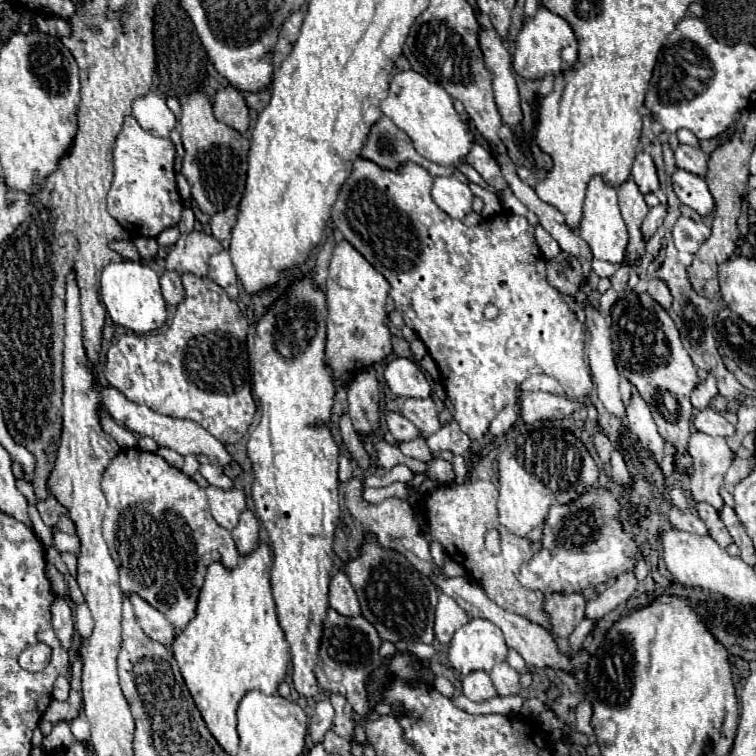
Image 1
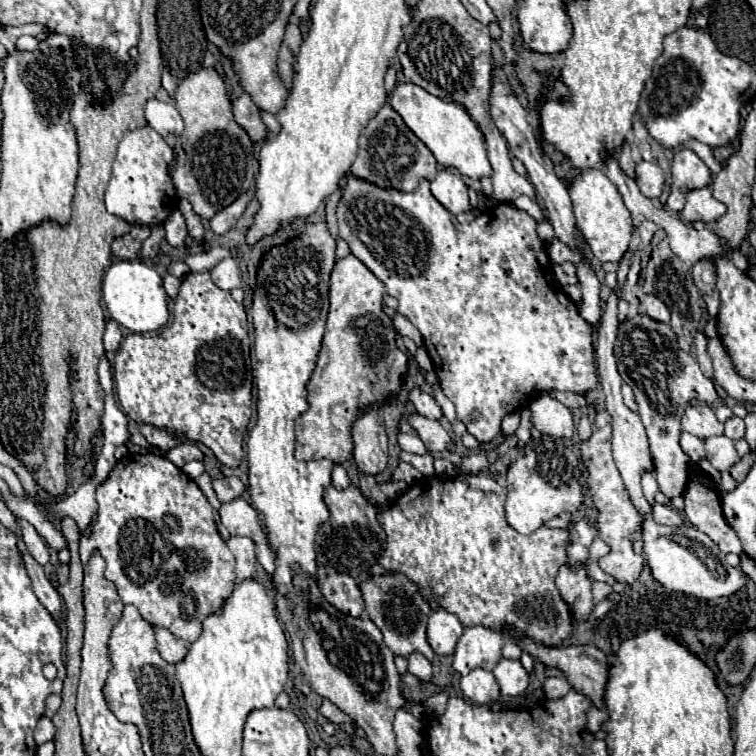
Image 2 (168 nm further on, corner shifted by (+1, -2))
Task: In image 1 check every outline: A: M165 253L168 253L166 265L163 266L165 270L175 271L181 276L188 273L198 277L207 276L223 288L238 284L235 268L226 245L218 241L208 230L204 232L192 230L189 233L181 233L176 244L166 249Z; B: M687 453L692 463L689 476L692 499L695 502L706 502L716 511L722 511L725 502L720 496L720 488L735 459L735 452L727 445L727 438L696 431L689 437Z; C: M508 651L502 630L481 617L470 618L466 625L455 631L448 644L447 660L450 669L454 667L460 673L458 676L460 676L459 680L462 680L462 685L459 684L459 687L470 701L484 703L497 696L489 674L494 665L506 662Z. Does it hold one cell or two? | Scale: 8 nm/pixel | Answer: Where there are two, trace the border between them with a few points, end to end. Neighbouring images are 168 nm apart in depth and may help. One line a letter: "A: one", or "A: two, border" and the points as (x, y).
A: two, border (225, 248), (216, 252), (207, 261), (207, 276)
B: one
C: two, border (488, 674), (484, 670), (473, 670), (460, 677)

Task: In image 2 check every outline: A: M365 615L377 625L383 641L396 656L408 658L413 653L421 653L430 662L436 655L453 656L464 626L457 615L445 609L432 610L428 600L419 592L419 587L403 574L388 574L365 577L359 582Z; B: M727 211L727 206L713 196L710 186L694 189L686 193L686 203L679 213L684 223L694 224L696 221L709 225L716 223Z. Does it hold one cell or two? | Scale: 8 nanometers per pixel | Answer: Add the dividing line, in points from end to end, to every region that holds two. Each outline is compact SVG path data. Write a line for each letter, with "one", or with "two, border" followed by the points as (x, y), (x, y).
A: two, border (432, 610), (428, 615), (425, 635), (428, 645), (436, 653)
B: one

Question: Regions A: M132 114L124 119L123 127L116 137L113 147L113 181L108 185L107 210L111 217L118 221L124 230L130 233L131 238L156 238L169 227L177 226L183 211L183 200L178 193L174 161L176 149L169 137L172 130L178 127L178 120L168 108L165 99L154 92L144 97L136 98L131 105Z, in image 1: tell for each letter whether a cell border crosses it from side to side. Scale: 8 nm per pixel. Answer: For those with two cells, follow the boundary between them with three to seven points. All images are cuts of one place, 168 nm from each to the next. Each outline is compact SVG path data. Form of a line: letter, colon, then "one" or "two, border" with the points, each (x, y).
A: two, border (132, 114), (146, 131), (155, 136), (168, 136)

